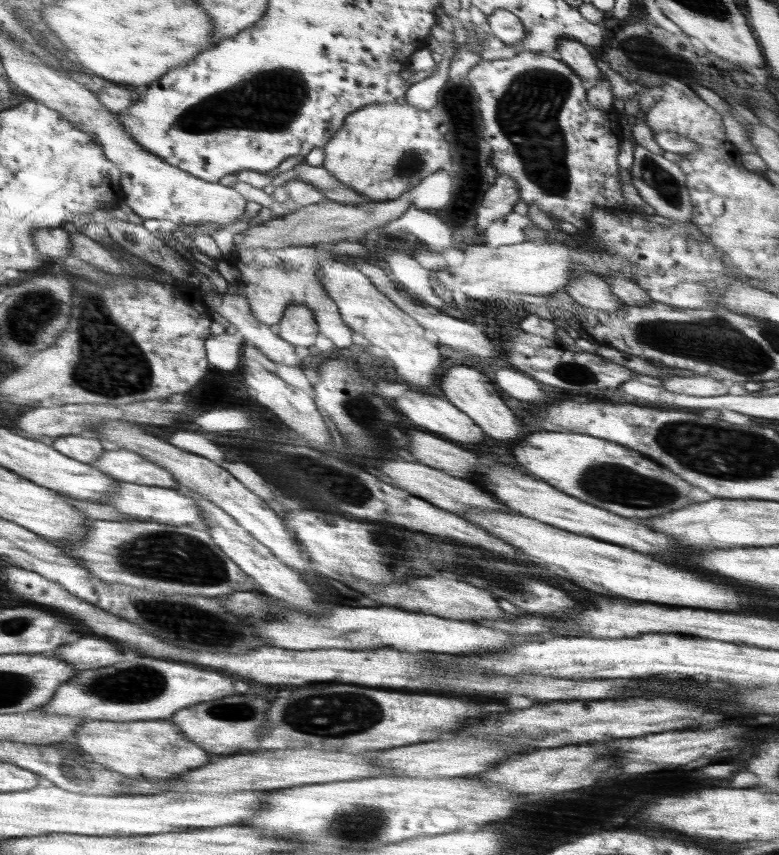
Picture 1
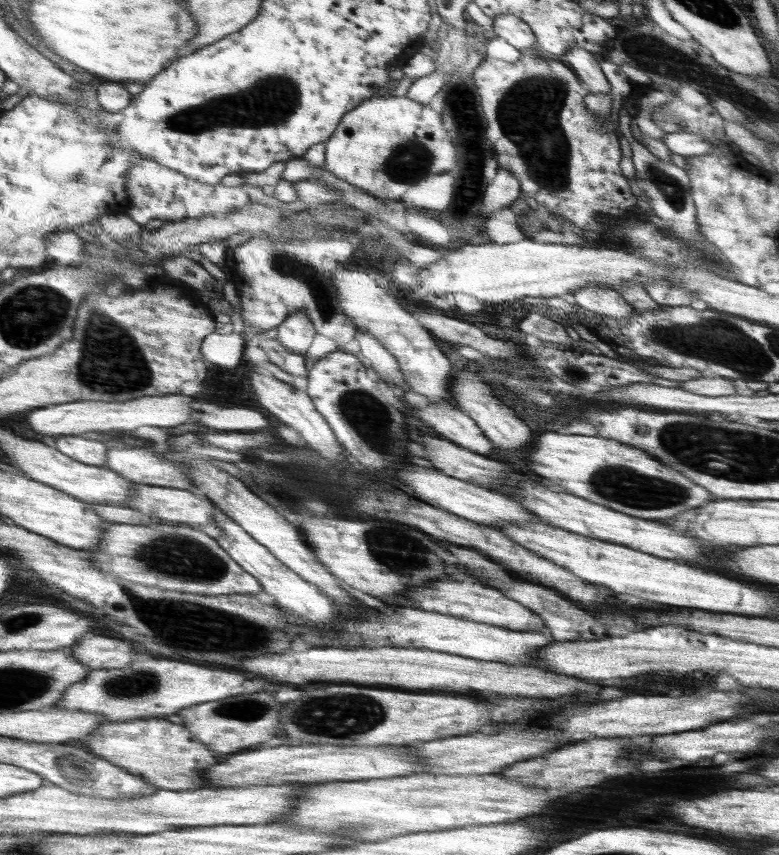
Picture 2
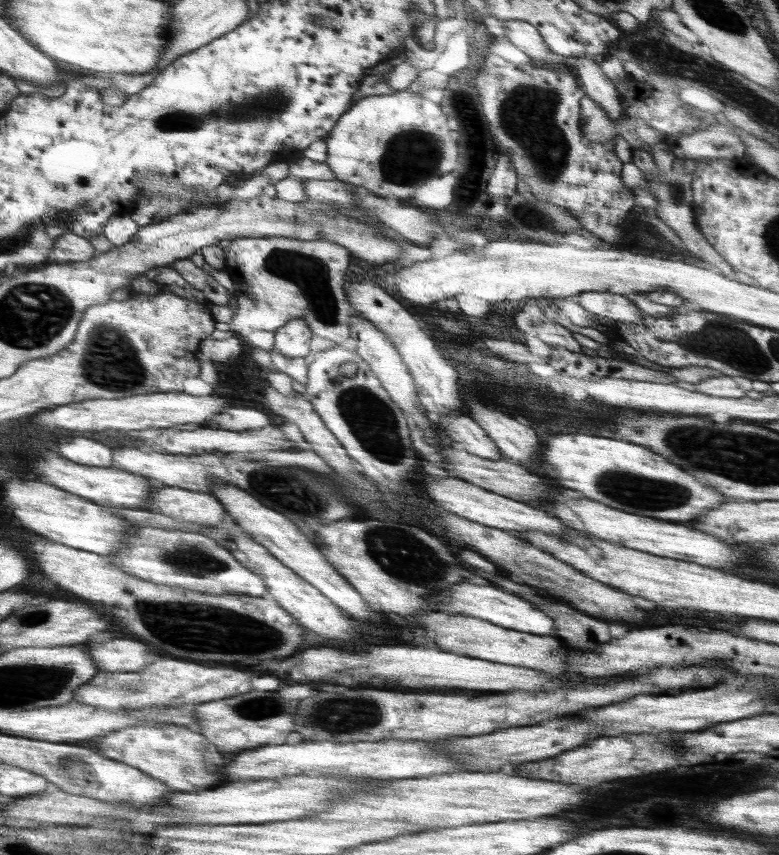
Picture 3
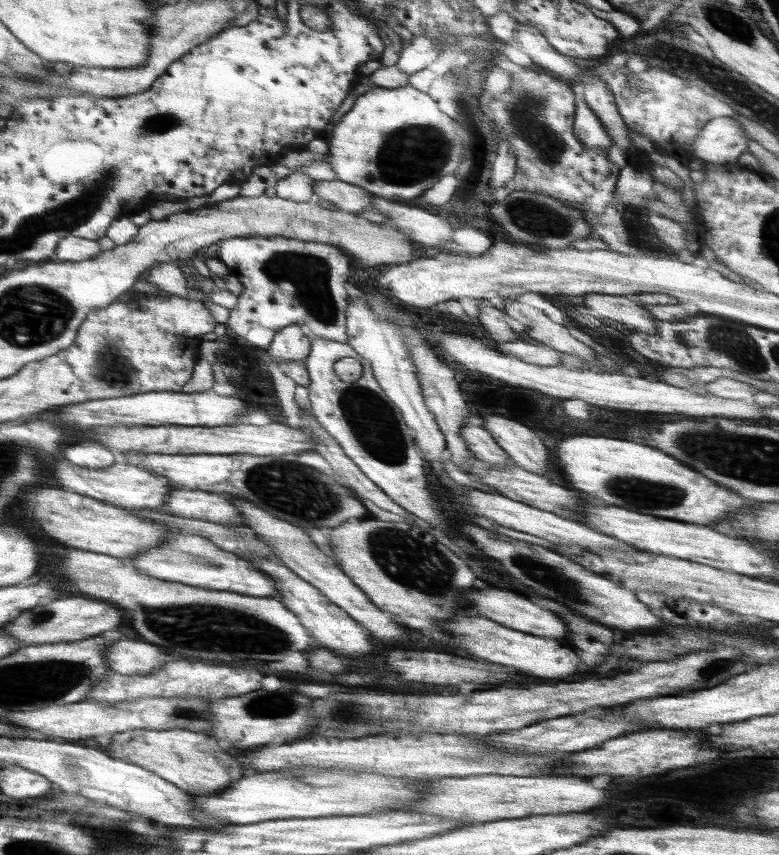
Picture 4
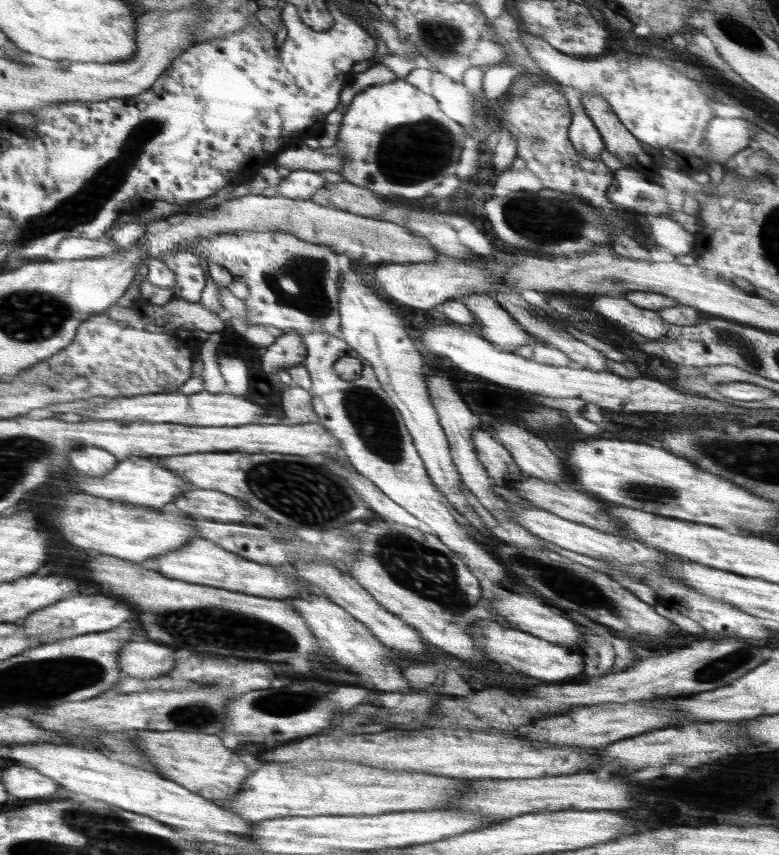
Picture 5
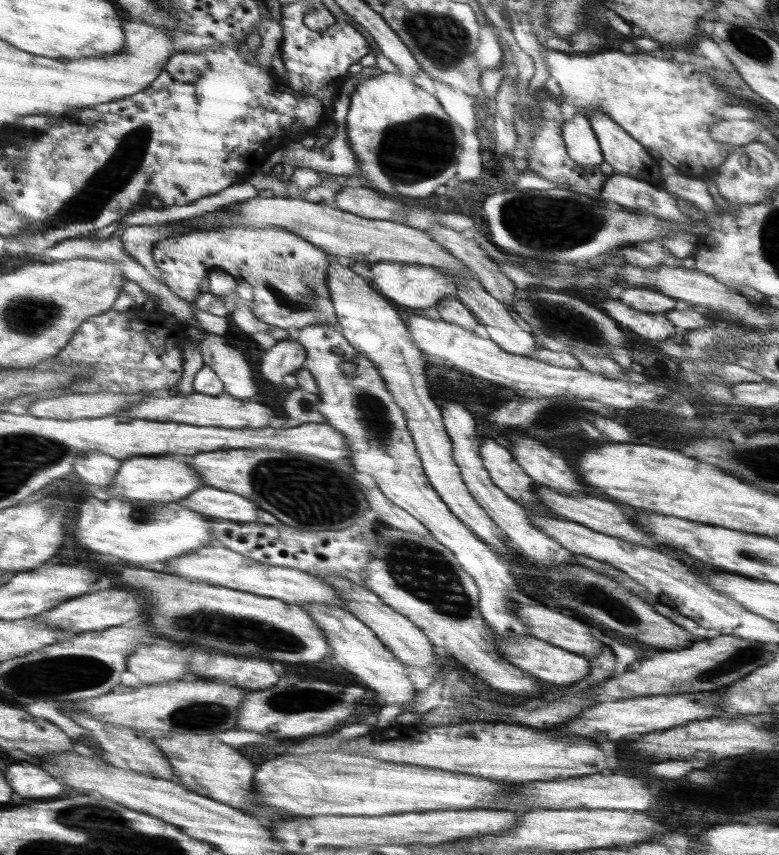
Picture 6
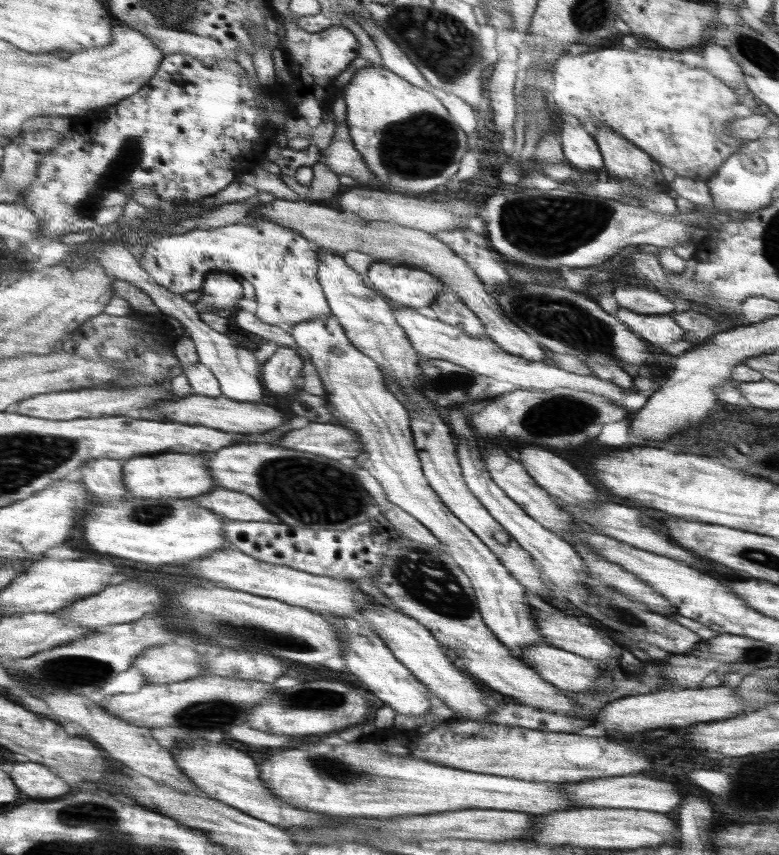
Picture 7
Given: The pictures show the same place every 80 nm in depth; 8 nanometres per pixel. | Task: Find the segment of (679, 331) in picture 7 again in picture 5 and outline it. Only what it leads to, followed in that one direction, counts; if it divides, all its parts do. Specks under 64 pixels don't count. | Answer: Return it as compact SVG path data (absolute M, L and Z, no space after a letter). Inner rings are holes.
M603 295L591 300L591 310L622 328L630 328L648 339L657 339L667 331L665 321L657 311L640 308L626 297L610 298ZM620 322L620 324L616 324Z

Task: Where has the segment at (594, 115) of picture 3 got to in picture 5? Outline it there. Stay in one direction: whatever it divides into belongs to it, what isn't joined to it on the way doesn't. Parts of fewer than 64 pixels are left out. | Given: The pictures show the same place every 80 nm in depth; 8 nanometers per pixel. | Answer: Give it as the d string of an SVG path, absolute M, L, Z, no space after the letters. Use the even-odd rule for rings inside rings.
M561 87L560 92L571 104L573 115L568 129L568 140L578 156L588 160L596 160L604 150L604 142L598 134L596 125L581 104L581 94L575 88Z

